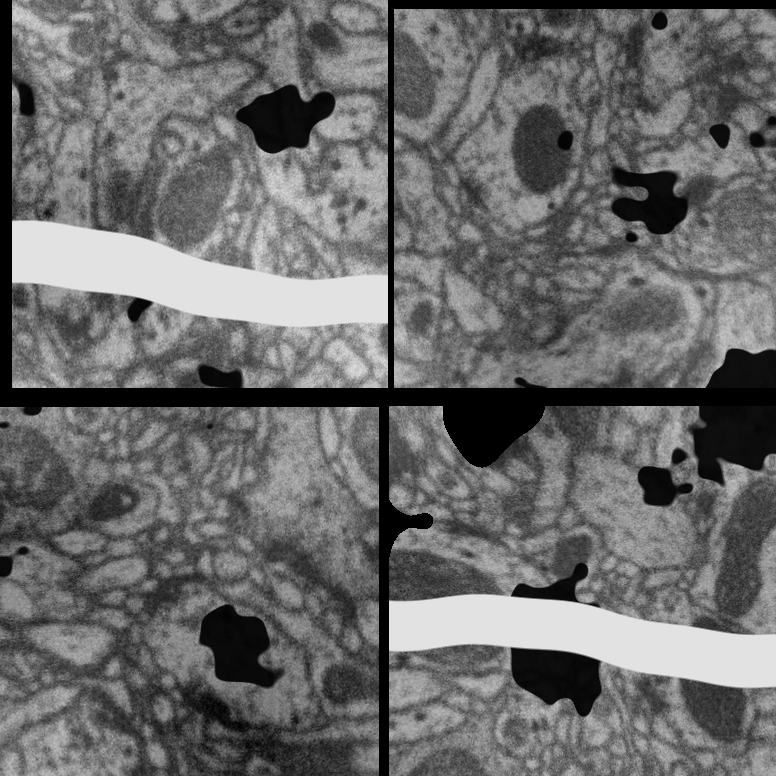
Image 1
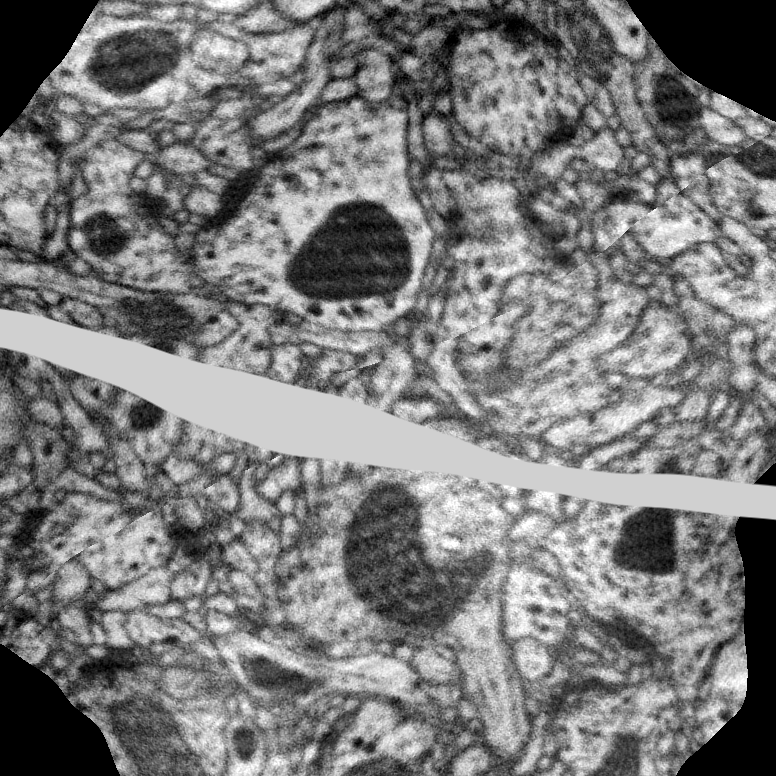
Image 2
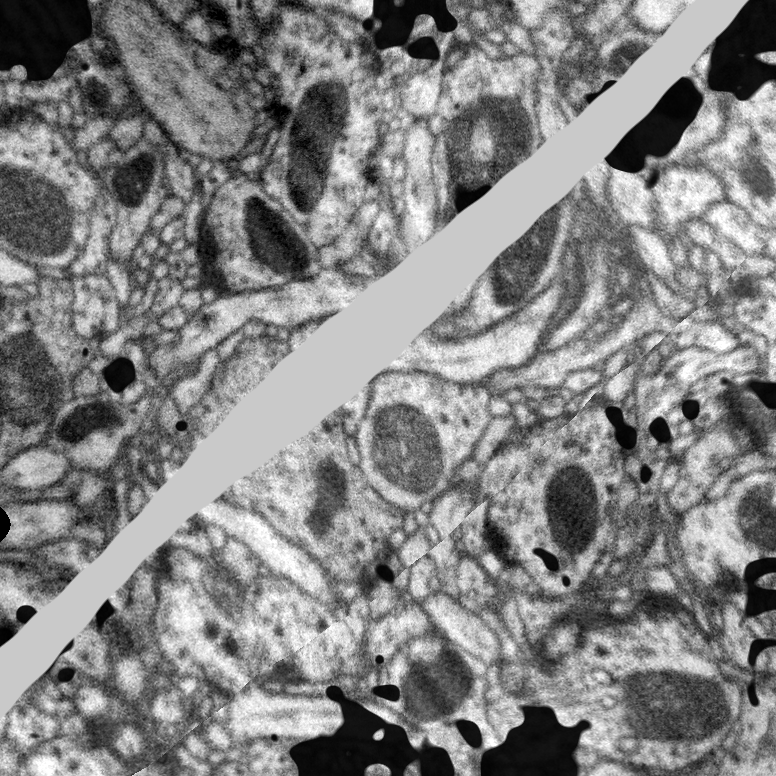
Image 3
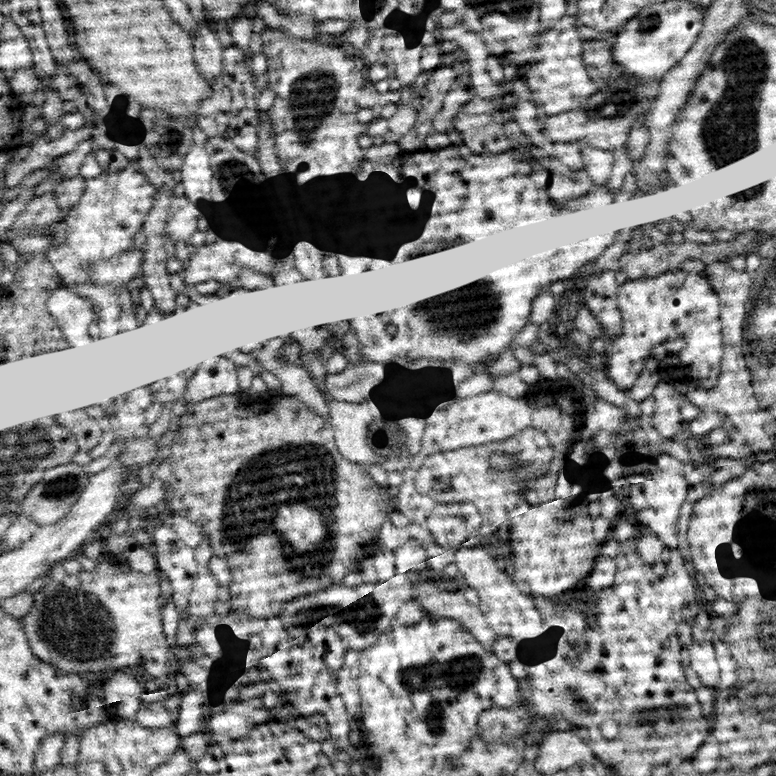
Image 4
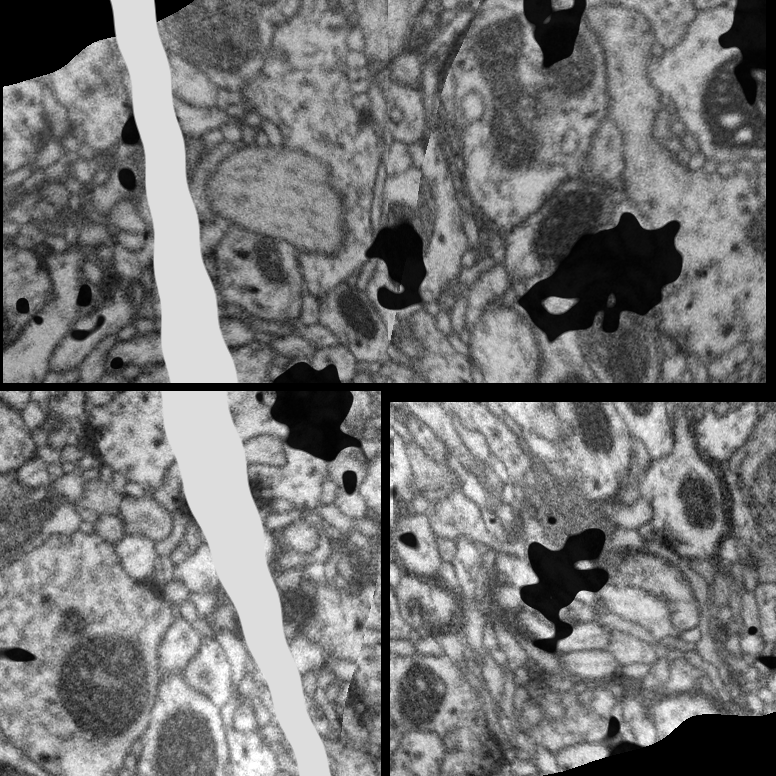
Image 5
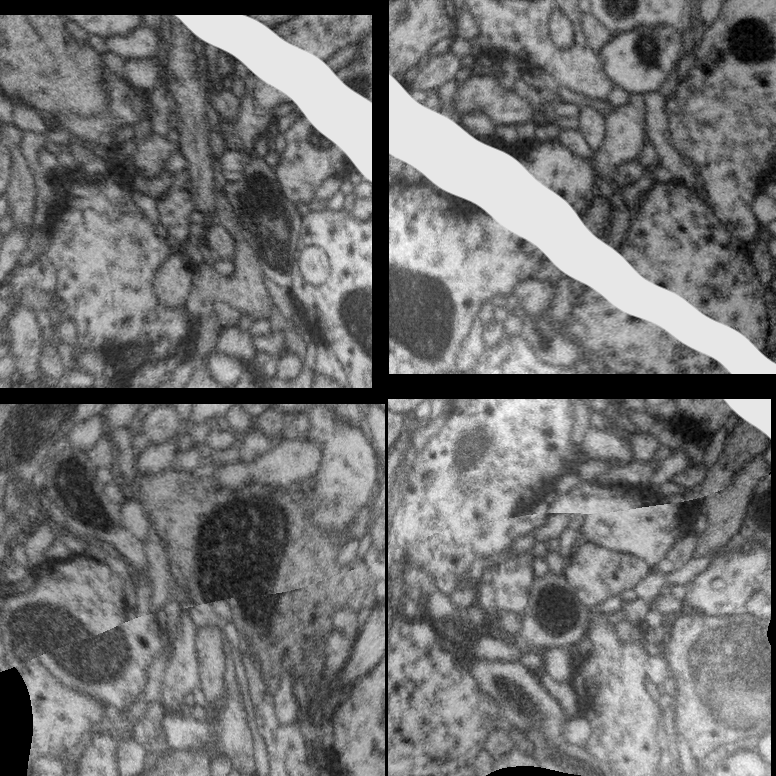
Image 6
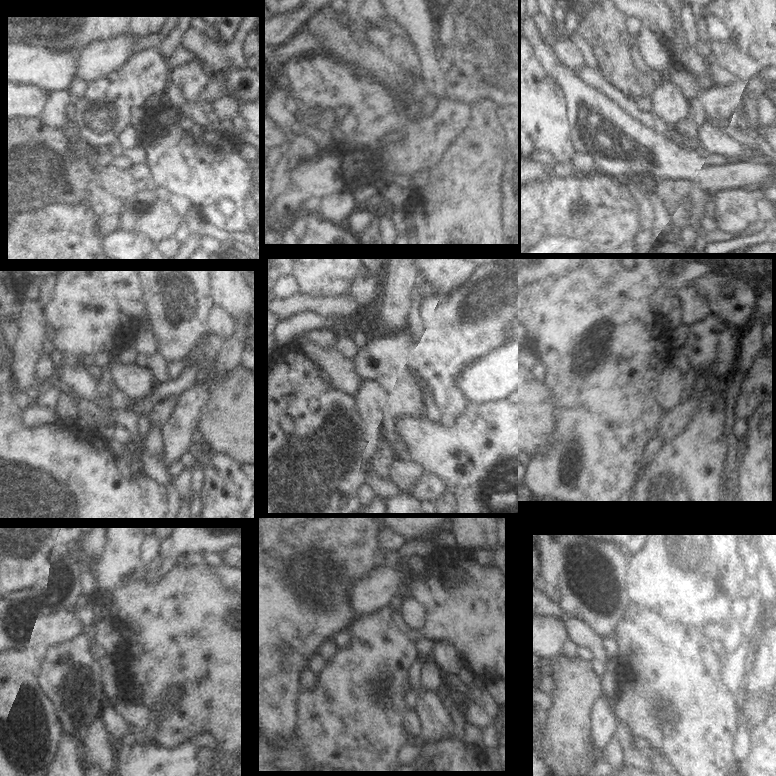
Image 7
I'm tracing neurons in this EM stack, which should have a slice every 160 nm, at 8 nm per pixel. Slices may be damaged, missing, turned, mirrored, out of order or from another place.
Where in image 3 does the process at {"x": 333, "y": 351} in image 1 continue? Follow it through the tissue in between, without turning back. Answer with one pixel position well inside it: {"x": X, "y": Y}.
{"x": 661, "y": 392}

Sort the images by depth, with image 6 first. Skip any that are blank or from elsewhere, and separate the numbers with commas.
6, 2, 4, 3, 1, 7, 5

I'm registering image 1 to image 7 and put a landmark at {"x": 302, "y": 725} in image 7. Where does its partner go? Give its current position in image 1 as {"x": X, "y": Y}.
{"x": 34, "y": 748}

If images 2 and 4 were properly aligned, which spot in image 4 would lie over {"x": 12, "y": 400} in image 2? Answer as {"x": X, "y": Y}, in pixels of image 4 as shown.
{"x": 169, "y": 71}

